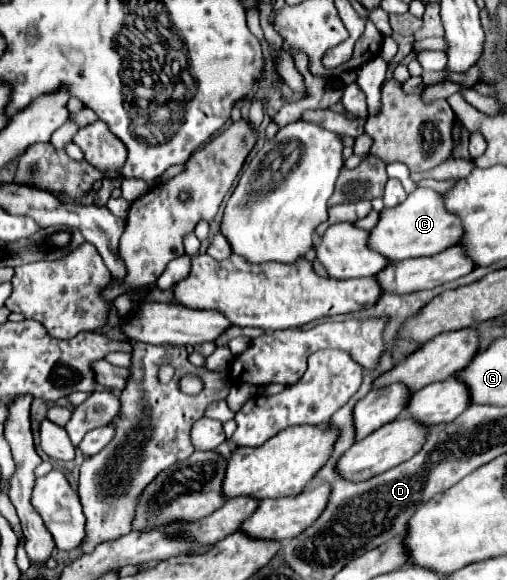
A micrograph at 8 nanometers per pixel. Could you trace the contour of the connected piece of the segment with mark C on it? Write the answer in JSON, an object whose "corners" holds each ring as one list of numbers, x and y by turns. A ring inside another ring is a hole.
{"corners":[[418,188,402,204,384,208,378,224,368,234,368,248,380,252,388,260,406,260,420,256,434,256,460,240,460,218,446,212,442,196,430,188]]}

